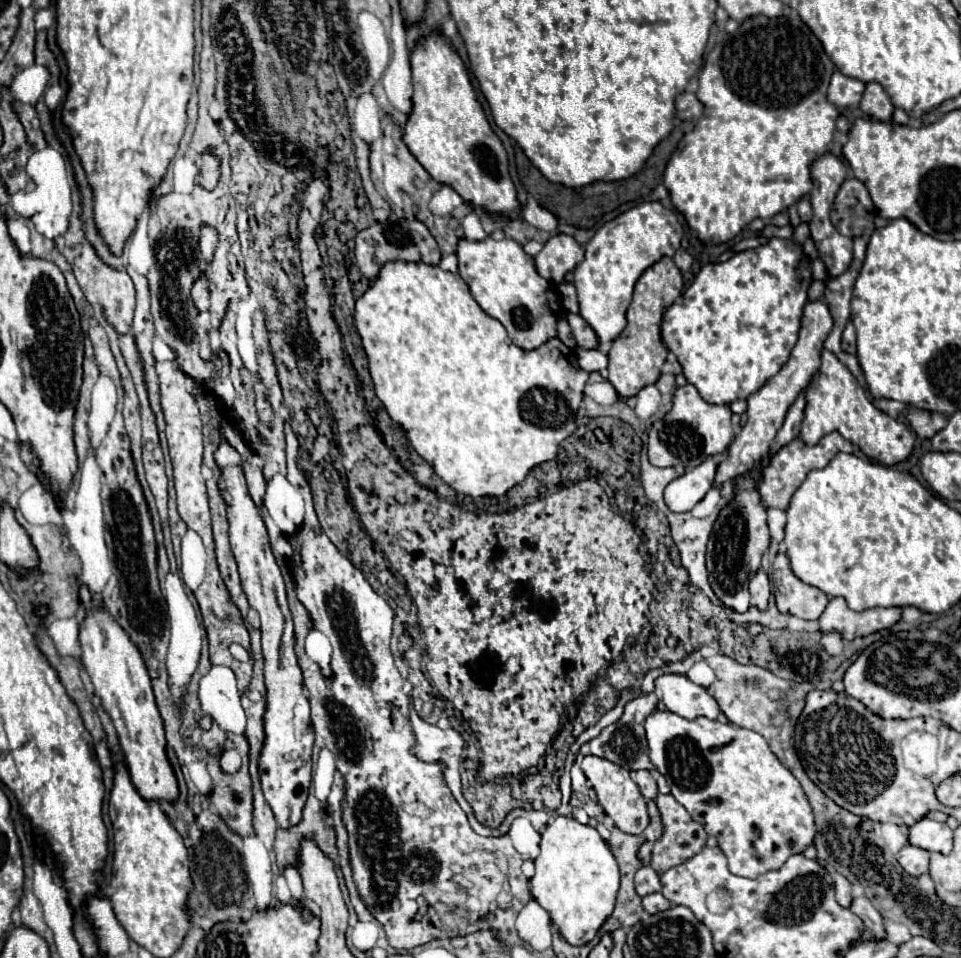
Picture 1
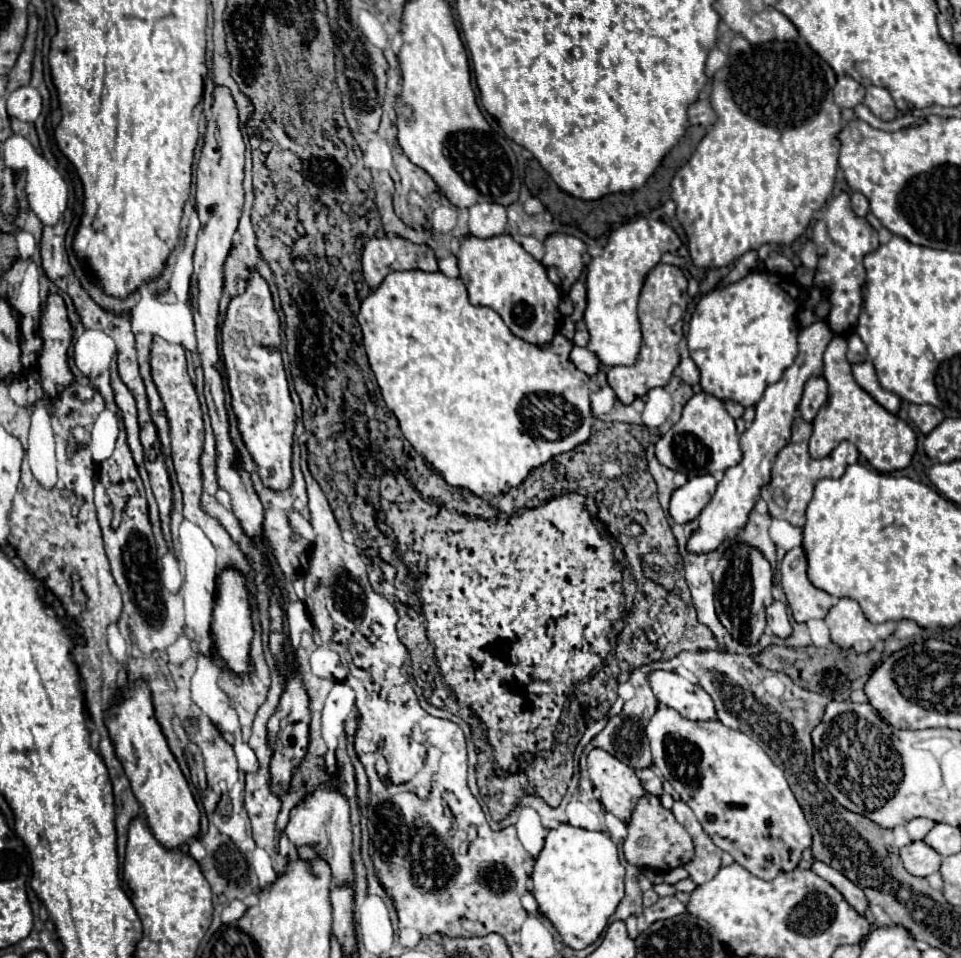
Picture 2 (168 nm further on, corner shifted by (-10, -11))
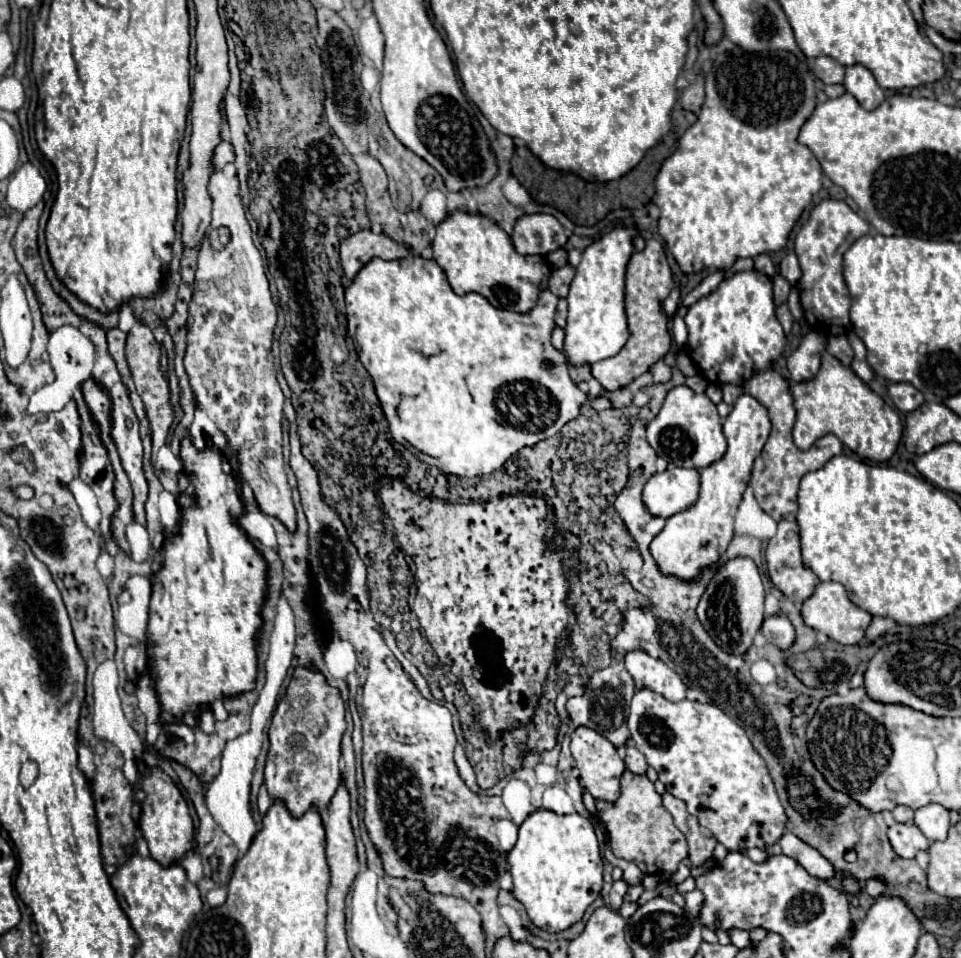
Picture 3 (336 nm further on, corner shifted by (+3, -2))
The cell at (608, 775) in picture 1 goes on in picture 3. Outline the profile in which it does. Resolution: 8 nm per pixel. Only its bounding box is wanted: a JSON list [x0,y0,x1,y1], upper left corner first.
[570,727,624,801]

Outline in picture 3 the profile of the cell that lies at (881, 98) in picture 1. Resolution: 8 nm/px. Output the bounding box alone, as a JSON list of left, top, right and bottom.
[844,63,886,111]

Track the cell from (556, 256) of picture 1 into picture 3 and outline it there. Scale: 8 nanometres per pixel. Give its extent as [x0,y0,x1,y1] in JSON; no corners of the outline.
[512,215,568,255]

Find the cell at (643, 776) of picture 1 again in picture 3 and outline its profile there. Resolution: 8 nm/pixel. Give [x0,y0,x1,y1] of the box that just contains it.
[624,743,648,773]

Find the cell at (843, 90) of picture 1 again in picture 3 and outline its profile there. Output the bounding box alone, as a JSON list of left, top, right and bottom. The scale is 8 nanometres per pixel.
[812,57,844,83]

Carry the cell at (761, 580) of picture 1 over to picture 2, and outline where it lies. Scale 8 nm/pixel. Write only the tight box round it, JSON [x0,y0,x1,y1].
[767,602,791,638]

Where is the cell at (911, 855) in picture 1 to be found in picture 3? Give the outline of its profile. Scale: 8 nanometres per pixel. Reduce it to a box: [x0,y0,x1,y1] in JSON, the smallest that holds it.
[888,821,930,859]

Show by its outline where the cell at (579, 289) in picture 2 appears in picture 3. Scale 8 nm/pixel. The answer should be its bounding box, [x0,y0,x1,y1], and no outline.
[550,265,576,297]

